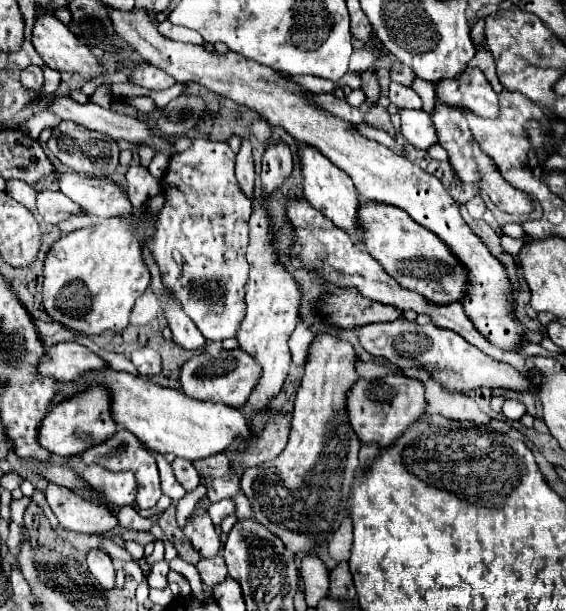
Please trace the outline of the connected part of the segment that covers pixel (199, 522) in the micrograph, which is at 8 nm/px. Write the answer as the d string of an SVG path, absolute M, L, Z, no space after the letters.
M199 504L191 512L191 520L187 520L183 532L193 542L195 550L203 558L213 558L221 552L221 544L219 544L219 536L215 534L215 526L209 520L209 516L201 510Z

